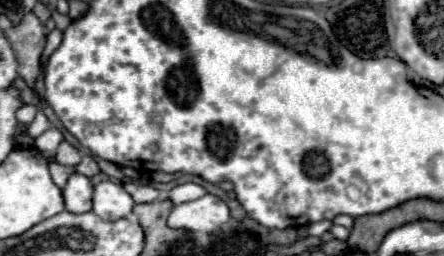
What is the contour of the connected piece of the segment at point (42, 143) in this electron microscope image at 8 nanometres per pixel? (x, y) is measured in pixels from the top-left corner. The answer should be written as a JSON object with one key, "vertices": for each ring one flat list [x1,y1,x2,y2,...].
{"vertices":[[51,128,51,130,43,132,39,138,35,138,35,146,51,162,51,160,55,160,55,150,61,140,63,140,63,134,57,128]]}

